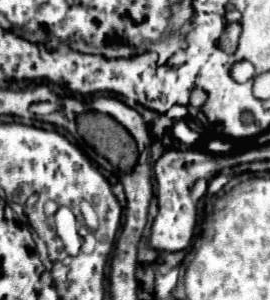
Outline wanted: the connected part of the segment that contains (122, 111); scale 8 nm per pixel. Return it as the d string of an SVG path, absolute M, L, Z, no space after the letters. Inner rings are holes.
M109 96L93 100L91 102L91 110L105 112L111 118L115 118L119 124L123 124L129 130L129 134L137 140L139 154L145 154L149 150L149 146L151 146L149 130L147 130L147 124L145 124L143 116L137 110L133 110L127 104L123 104L121 100L115 100L115 98L109 98Z

